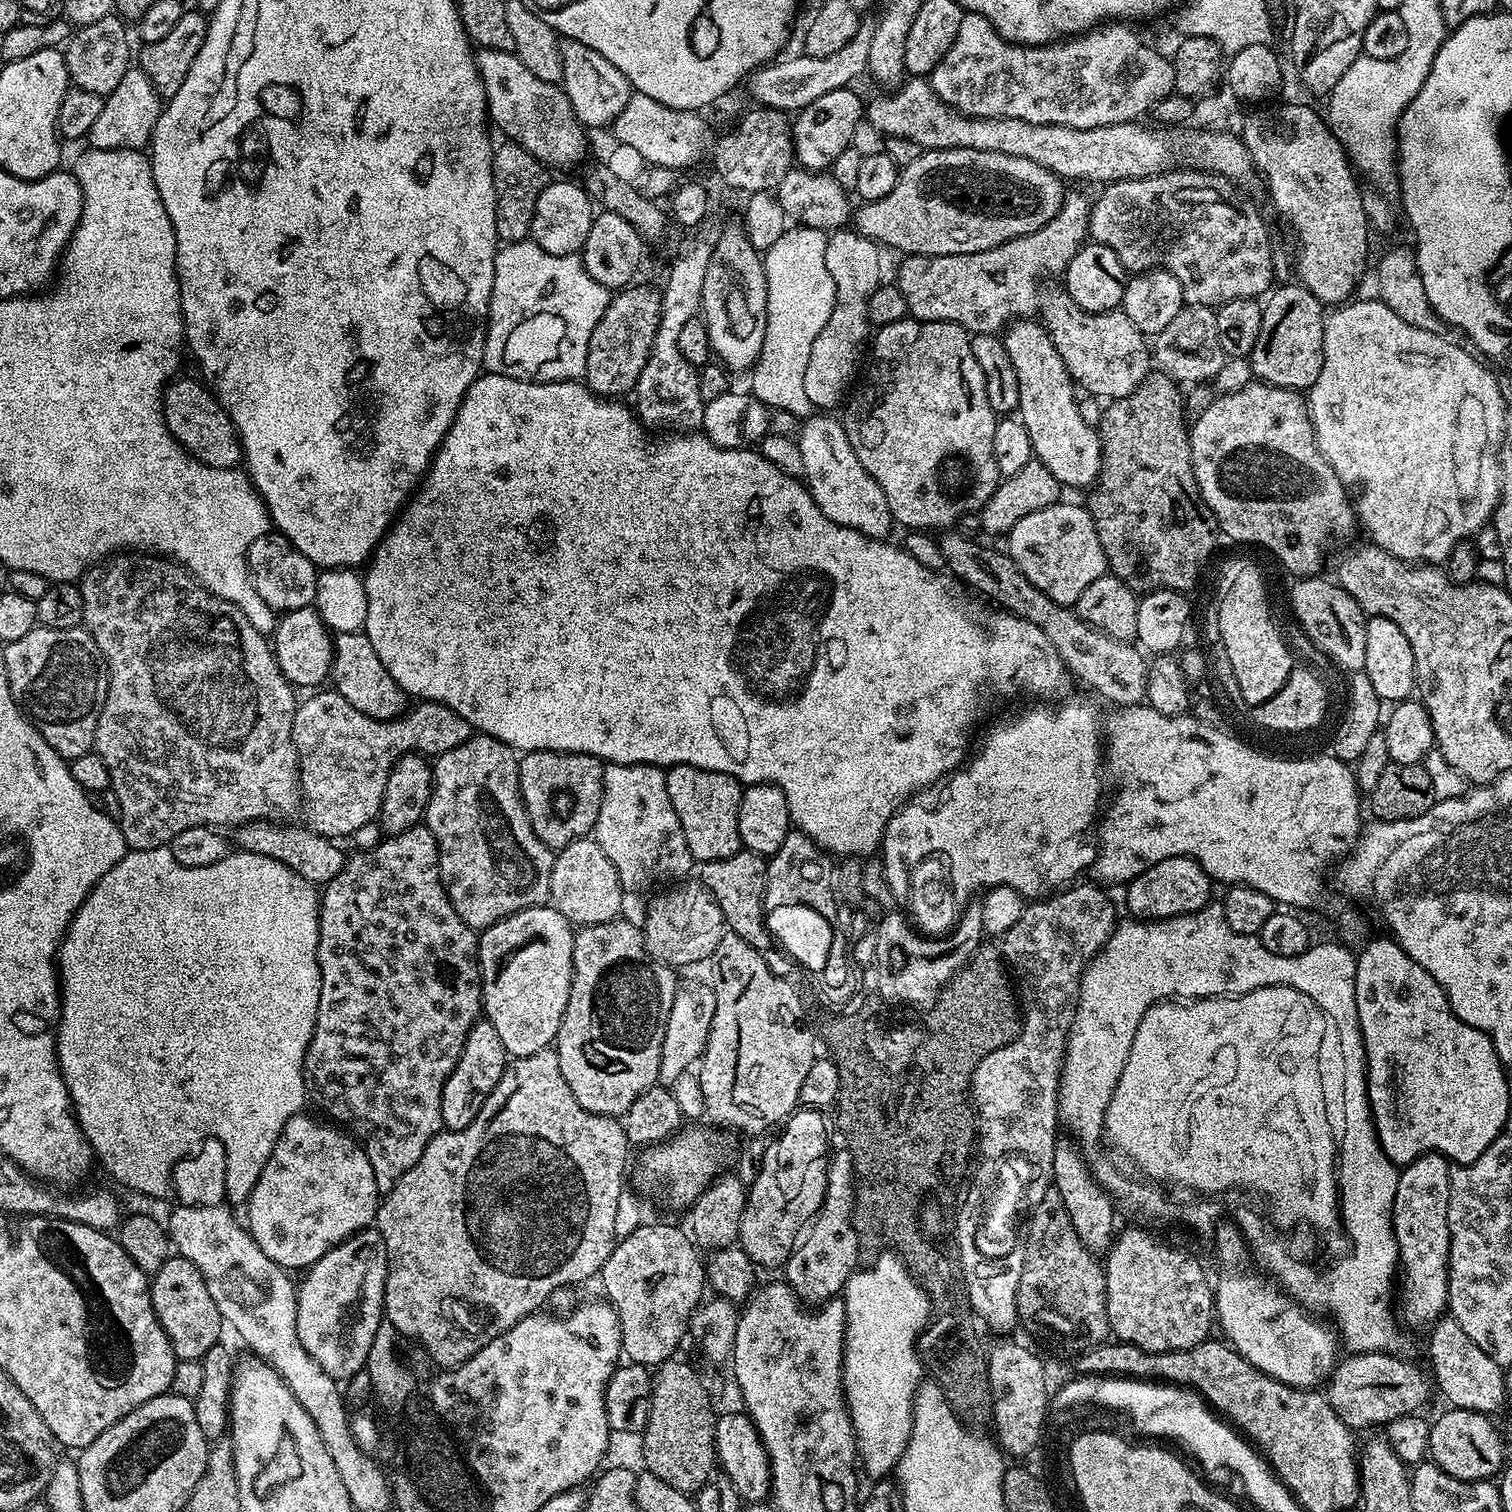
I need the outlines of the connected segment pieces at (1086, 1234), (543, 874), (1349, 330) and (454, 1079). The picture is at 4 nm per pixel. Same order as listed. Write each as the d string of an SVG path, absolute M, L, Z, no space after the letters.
M1057 1139L1050 1180L1062 1198L1062 1206L1066 1206L1074 1222L1074 1230L1078 1230L1078 1238L1082 1238L1082 1246L1086 1246L1086 1250L1091 1252L1104 1254L1112 1247L1114 1233L1117 1231L1116 1212L1118 1213L1118 1208L1113 1197L1109 1193L1107 1196L1103 1186L1092 1177L1092 1172L1088 1169L1083 1154L1079 1152L1081 1149L1071 1139L1068 1140Z
M474 734L466 742L454 746L454 750L442 752L435 757L432 797L428 803L428 809L424 812L424 820L436 839L440 855L440 878L444 881L444 889L448 892L448 901L454 906L458 918L462 918L462 922L466 922L466 926L470 926L473 930L483 930L492 924L497 924L502 918L521 912L523 908L534 908L549 903L550 874L556 857L553 849L547 848L530 826L528 815L524 809L524 800L520 797L520 765L517 753L501 740L496 740L492 736Z
M1379 298L1355 300L1345 302L1335 310L1329 311L1324 321L1322 374L1318 374L1318 382L1314 382L1314 386L1306 392L1308 417L1312 419L1316 449L1324 455L1326 462L1330 462L1334 474L1338 474L1343 484L1349 489L1356 488L1354 511L1362 528L1372 535L1369 536L1371 543L1377 544L1391 556L1397 556L1399 560L1440 566L1447 561L1454 546L1465 543L1472 538L1468 536L1482 531L1484 524L1486 528L1496 510L1498 488L1495 483L1488 484L1487 478L1484 477L1484 464L1490 463L1491 460L1493 463L1494 453L1504 435L1504 396L1500 393L1499 382L1475 360L1477 357L1471 351L1468 353L1466 349L1451 344L1443 335L1410 326L1398 318L1397 314L1390 310L1390 306Z
M486 1018L477 1020L476 1025L470 1030L458 1062L454 1070L446 1078L444 1089L442 1090L442 1125L449 1132L457 1132L470 1122L482 1110L486 1098L498 1086L502 1078L504 1069L508 1067L510 1057L504 1051L502 1038L498 1038L498 1030Z

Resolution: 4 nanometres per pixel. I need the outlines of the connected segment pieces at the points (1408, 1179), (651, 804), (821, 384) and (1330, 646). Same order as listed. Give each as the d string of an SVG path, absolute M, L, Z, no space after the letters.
M1425 1152L1414 1162L1400 1168L1392 1207L1392 1229L1400 1247L1398 1316L1412 1328L1427 1329L1445 1315L1448 1307L1451 1173L1448 1157L1437 1152Z
M604 764L604 789L600 799L600 809L594 829L594 839L598 846L602 846L602 854L614 862L614 870L618 870L621 888L632 892L644 892L647 888L652 888L655 884L658 886L668 886L673 882L683 881L689 875L687 873L694 868L694 861L690 850L686 846L686 834L682 834L682 822L678 822L678 814L674 814L674 806L670 806L670 794L666 794L666 778L664 777L665 769L654 764Z
M836 230L828 237L826 270L830 270L830 278L834 278L836 301L830 322L822 326L822 334L818 334L818 338L814 338L814 346L810 346L810 366L806 366L806 398L810 398L813 409L839 409L853 387L852 380L870 336L868 300L882 282L878 251L880 248L875 241L858 235L854 230Z
M1323 575L1306 576L1295 581L1292 588L1292 612L1300 623L1299 631L1312 644L1313 649L1321 653L1324 658L1332 659L1340 668L1345 668L1348 674L1362 672L1366 662L1366 613L1346 594L1346 590L1331 579L1323 580Z

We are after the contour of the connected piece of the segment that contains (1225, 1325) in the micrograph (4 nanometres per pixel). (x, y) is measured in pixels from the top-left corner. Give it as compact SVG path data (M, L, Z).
M1240 1264L1226 1265L1224 1273L1214 1280L1214 1316L1218 1321L1218 1328L1220 1324L1221 1330L1224 1331L1223 1339L1259 1372L1295 1388L1315 1389L1327 1381L1338 1363L1337 1329L1331 1323L1323 1324L1320 1321L1323 1319L1317 1318L1303 1304L1297 1304L1287 1292L1269 1280L1256 1272L1247 1272Z

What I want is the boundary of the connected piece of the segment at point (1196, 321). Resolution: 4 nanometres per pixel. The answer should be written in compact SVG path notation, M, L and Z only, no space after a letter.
M1189 304L1180 309L1170 321L1170 326L1154 338L1150 348L1151 355L1163 375L1169 376L1181 386L1207 384L1215 381L1218 370L1222 370L1226 359L1218 342L1218 318L1216 309L1201 304Z

